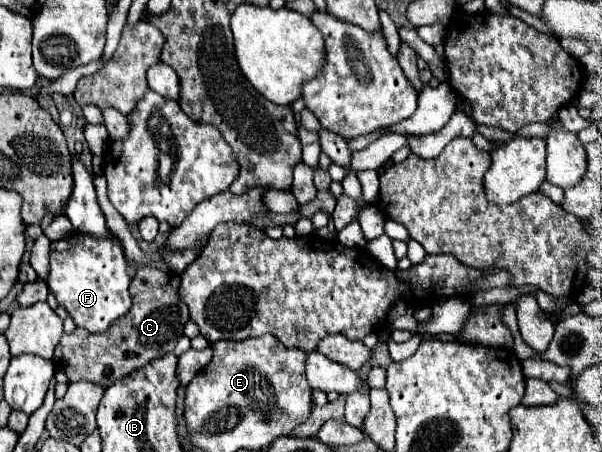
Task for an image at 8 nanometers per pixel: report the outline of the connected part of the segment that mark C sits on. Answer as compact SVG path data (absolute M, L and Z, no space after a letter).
M139 269L129 291L133 297L131 311L117 319L105 333L89 333L81 327L69 335L63 333L53 355L55 369L65 371L71 381L93 381L101 387L109 387L123 375L175 349L189 321L187 305L179 299L179 277L171 277L171 273L159 269Z

